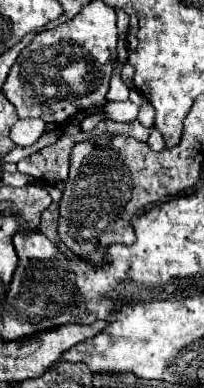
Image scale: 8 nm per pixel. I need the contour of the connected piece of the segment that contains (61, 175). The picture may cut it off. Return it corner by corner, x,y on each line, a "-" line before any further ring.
61,135
55,145
49,145
27,159
21,159
17,169
45,183
61,183
69,175
69,157
77,143
81,143
79,135

